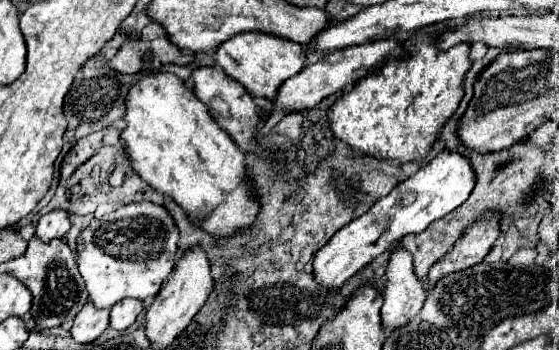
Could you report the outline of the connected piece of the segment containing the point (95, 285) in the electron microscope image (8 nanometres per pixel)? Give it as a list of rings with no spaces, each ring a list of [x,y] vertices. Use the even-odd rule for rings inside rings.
[[[132,202],[104,214],[102,218],[94,218],[78,236],[76,254],[78,270],[86,282],[90,302],[96,308],[112,308],[110,328],[126,330],[144,310],[140,300],[156,296],[162,282],[174,270],[178,254],[178,228],[166,208],[154,202]]]

